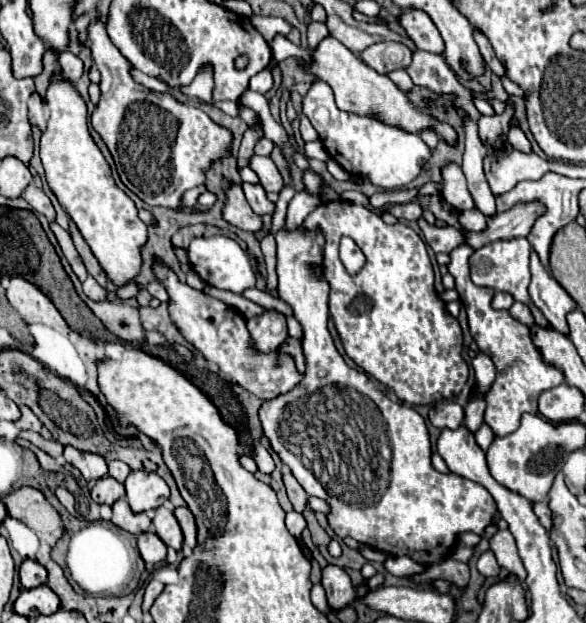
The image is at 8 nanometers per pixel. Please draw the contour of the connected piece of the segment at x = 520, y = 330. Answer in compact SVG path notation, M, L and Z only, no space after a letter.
M457 247L449 253L449 273L455 277L455 289L463 301L463 307L469 317L469 329L473 339L479 345L479 351L485 355L493 355L493 363L497 363L497 379L487 395L485 423L493 429L497 437L509 435L519 427L519 419L523 413L537 413L537 399L543 391L553 389L565 381L565 375L555 365L543 361L539 349L531 339L529 327L517 323L509 315L509 311L497 311L491 307L491 299L495 295L489 287L477 287L469 277L469 257L473 247Z

